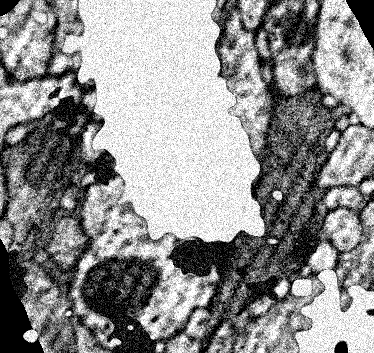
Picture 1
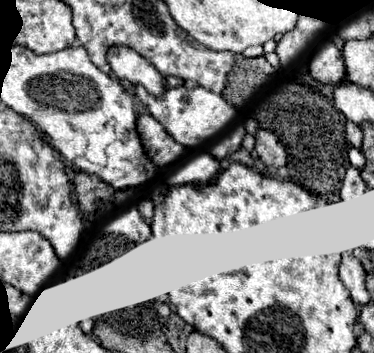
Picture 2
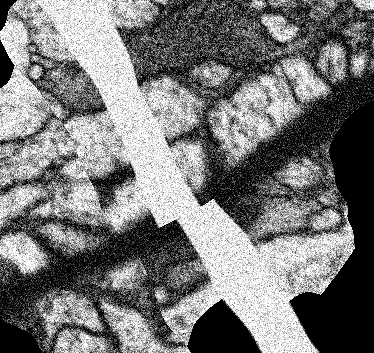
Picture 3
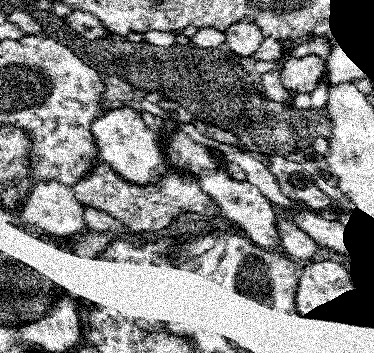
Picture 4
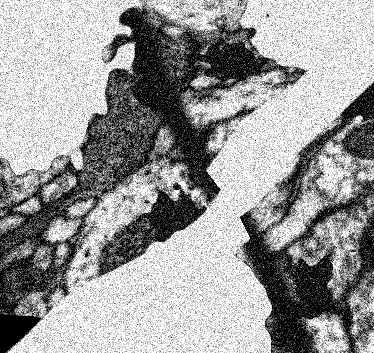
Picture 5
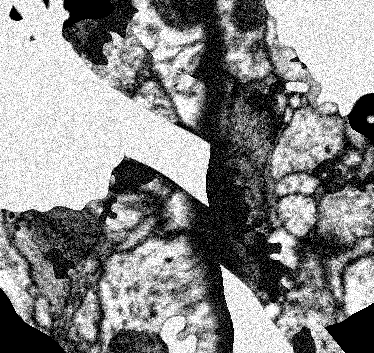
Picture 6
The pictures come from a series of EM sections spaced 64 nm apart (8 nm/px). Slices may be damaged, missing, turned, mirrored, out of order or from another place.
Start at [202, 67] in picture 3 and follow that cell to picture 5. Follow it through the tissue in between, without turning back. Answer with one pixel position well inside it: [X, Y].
[164, 140]

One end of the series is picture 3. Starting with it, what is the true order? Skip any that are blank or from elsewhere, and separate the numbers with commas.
3, 2, 6, 1, 5, 4

